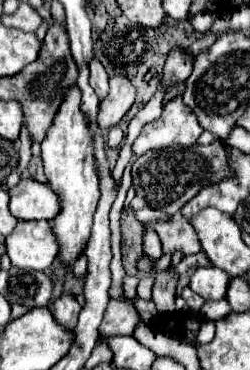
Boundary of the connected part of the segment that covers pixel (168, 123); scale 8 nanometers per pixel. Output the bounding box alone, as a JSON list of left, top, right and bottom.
[133,95,203,157]

